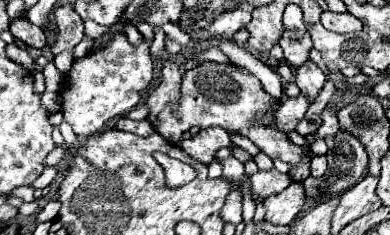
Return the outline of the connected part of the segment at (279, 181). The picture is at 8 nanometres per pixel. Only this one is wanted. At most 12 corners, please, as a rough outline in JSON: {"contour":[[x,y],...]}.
{"contour":[[275,168],[251,176],[253,194],[265,198],[283,192],[293,180]]}

